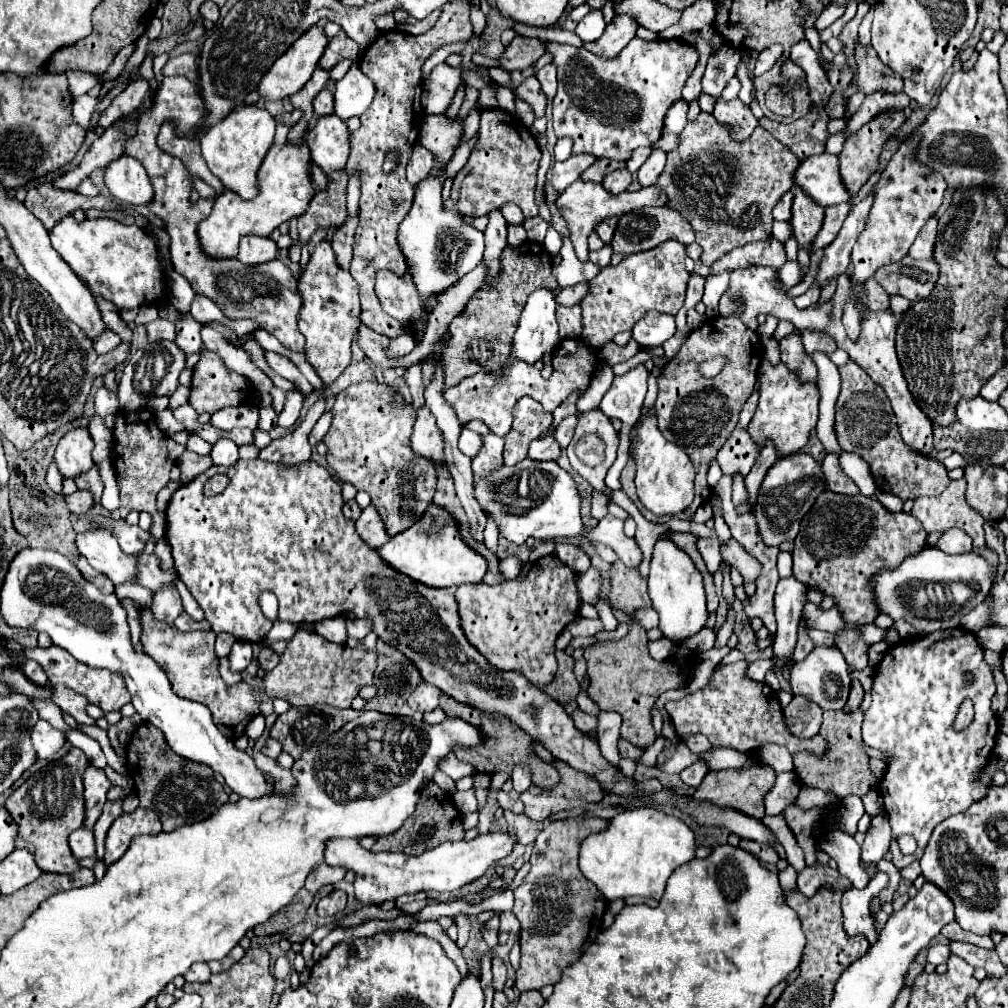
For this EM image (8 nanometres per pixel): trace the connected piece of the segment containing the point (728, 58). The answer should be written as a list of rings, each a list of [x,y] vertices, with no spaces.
[[[726,46],[726,48],[714,52],[708,58],[708,66],[702,76],[702,90],[708,92],[710,96],[718,98],[722,94],[722,90],[726,88],[726,84],[730,82],[730,78],[736,76],[738,64],[740,64],[740,52],[736,52],[736,48]]]

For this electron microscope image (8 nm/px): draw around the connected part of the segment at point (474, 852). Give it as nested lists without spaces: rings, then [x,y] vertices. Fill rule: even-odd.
[[[490,832],[484,836],[476,836],[470,842],[444,842],[438,848],[432,848],[420,856],[408,856],[404,852],[370,852],[364,850],[358,840],[338,838],[326,844],[326,864],[340,866],[354,872],[354,894],[364,906],[380,906],[386,900],[396,900],[404,894],[418,892],[454,892],[464,884],[484,876],[484,872],[508,856],[514,846],[514,836],[508,832]]]

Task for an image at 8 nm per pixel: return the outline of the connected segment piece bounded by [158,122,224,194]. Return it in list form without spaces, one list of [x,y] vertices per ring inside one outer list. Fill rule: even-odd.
[[[166,122],[158,134],[158,144],[160,148],[164,148],[168,154],[172,156],[178,156],[180,160],[184,160],[186,168],[190,174],[196,174],[200,176],[206,184],[210,184],[216,194],[222,194],[224,186],[220,184],[220,180],[216,180],[216,176],[212,176],[212,172],[206,168],[202,156],[200,156],[200,144],[198,144],[198,138],[192,138],[192,136],[176,136],[174,134],[174,128],[170,122]]]

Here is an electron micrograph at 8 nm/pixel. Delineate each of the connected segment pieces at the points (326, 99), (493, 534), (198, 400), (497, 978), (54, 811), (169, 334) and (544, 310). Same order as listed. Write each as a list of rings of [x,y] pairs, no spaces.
[[[324,88],[314,98],[314,114],[324,116],[324,114],[332,114],[332,112],[334,112],[334,94],[328,88]]]
[[[488,518],[488,524],[486,524],[486,530],[484,530],[484,542],[486,546],[496,552],[496,542],[498,542],[498,528],[496,528],[496,522],[492,518]]]
[[[200,352],[190,386],[190,404],[198,414],[238,406],[250,398],[250,392],[252,386],[244,376],[228,370],[214,352]]]
[[[500,958],[492,960],[492,972],[494,972],[494,990],[504,990],[506,982],[506,966]]]
[[[70,748],[66,756],[50,762],[36,774],[32,774],[22,786],[18,786],[6,800],[6,810],[20,826],[20,838],[34,844],[34,858],[40,870],[72,874],[80,866],[70,852],[68,836],[84,822],[84,796],[82,774],[90,766],[86,754],[80,748]]]
[[[158,318],[158,320],[154,320],[146,326],[148,326],[148,338],[152,342],[156,342],[156,340],[174,340],[176,338],[176,326],[168,320]]]
[[[540,288],[528,296],[514,336],[510,360],[518,358],[534,364],[546,352],[552,352],[560,344],[556,306],[556,290],[552,288]]]

